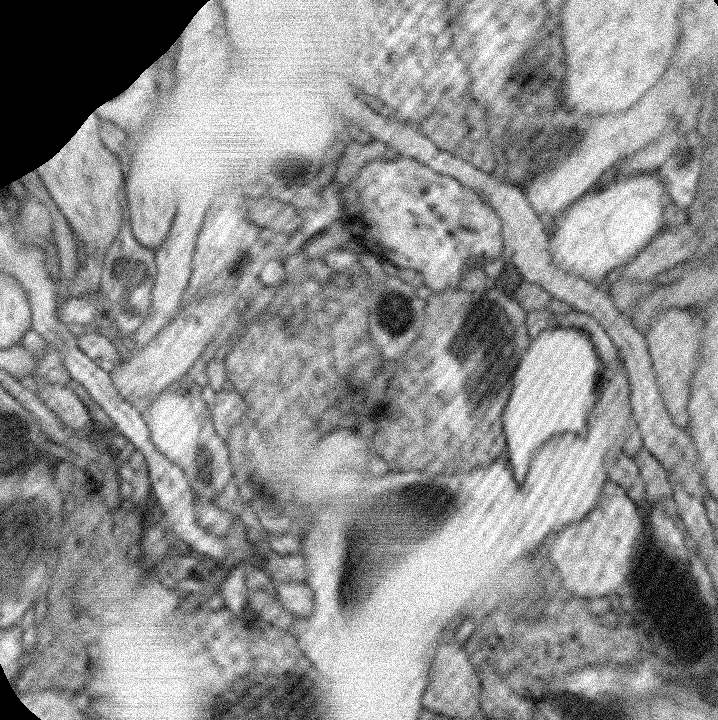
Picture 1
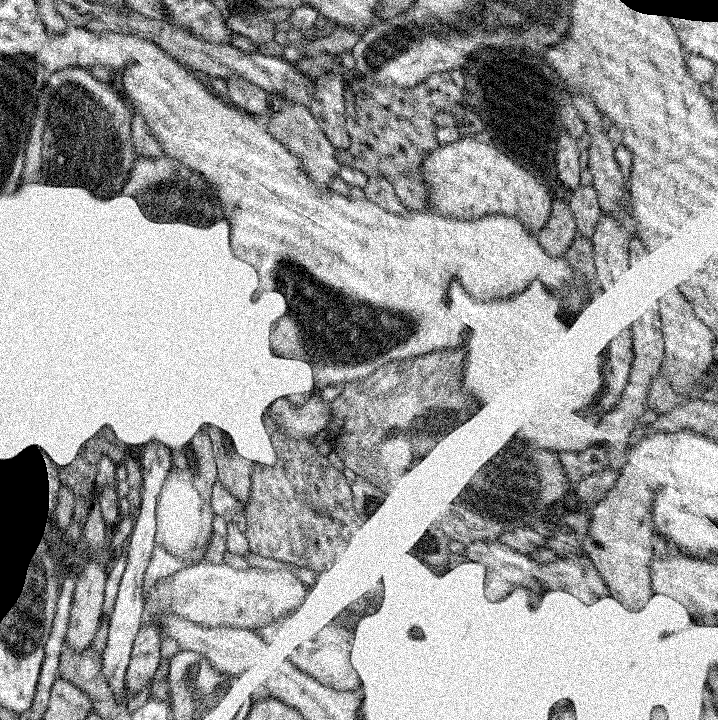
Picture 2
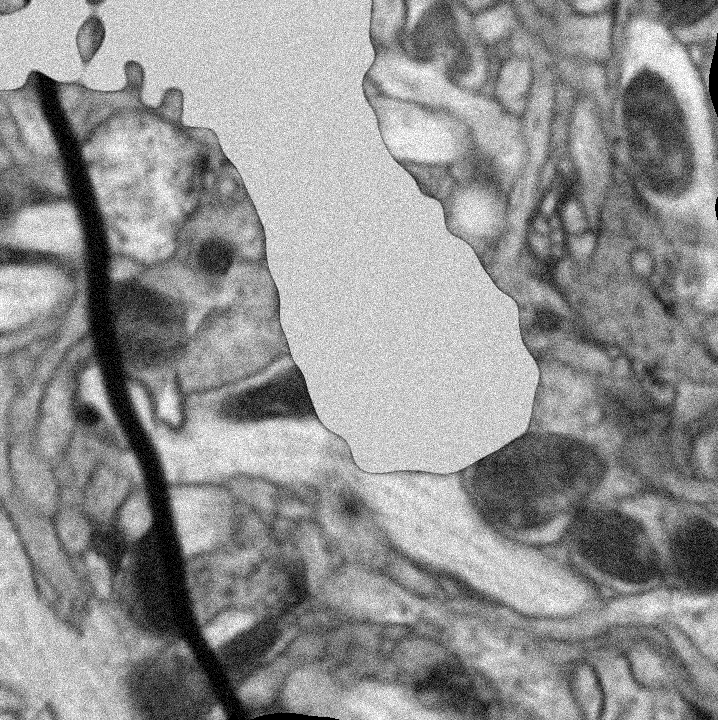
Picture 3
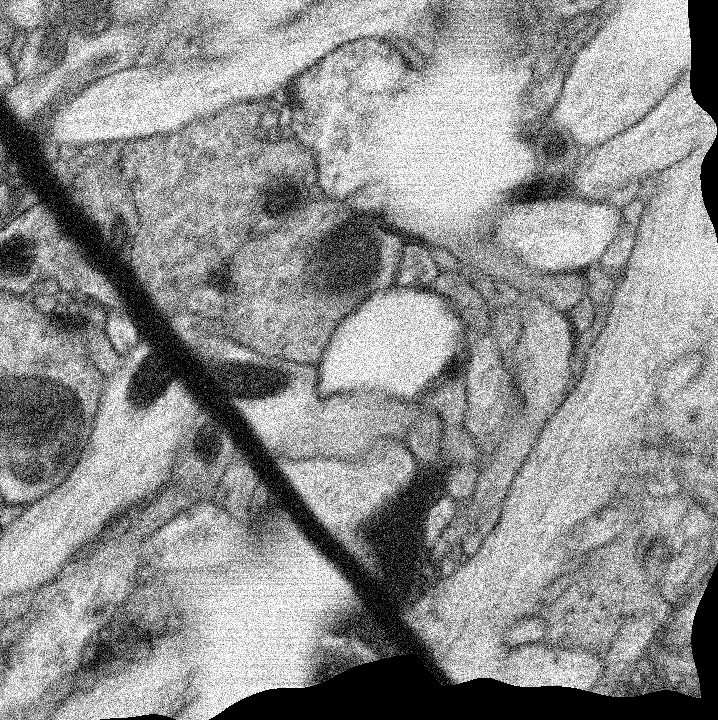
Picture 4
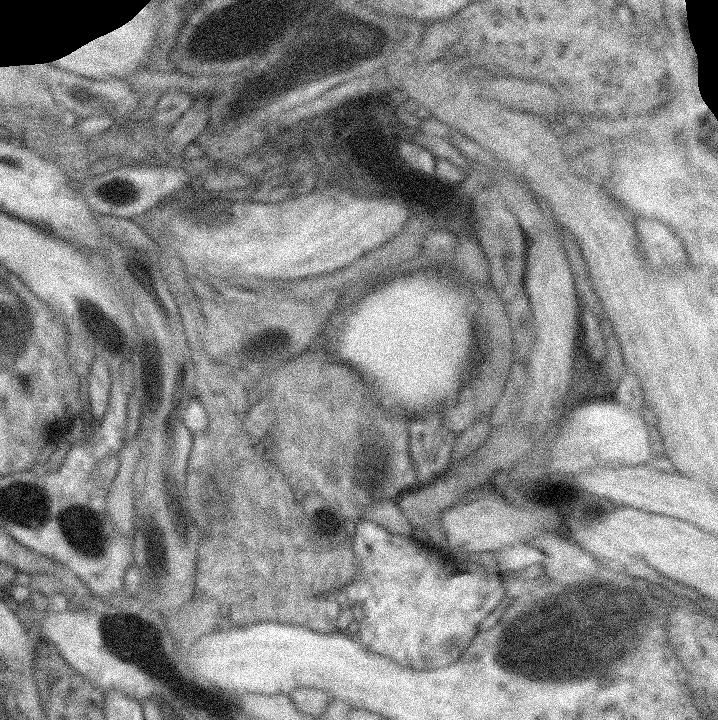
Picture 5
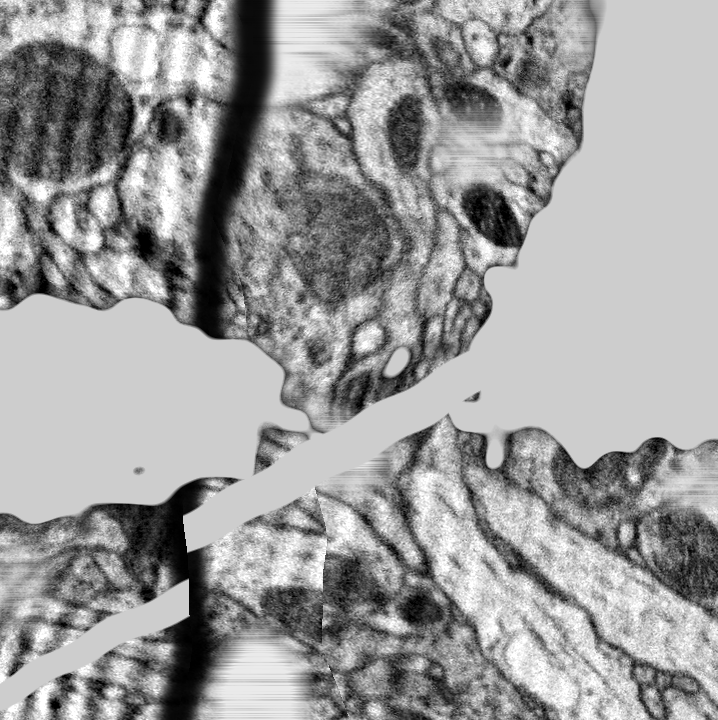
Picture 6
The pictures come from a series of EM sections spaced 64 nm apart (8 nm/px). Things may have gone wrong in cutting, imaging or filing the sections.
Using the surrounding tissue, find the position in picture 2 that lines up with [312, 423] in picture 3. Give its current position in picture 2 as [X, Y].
[364, 297]

